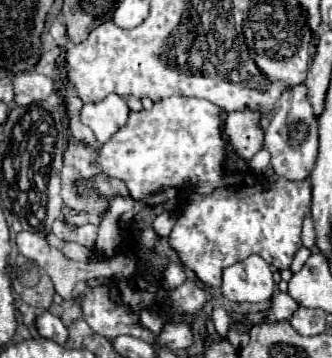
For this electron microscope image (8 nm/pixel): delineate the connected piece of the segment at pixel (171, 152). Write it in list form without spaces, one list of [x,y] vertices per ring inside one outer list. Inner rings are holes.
[[[167,97],[157,101],[151,111],[131,111],[125,129],[117,131],[99,153],[99,167],[103,173],[123,179],[131,197],[141,199],[151,207],[173,199],[183,185],[195,185],[195,193],[177,215],[169,243],[179,253],[181,261],[209,287],[221,285],[221,273],[225,267],[235,265],[253,253],[261,255],[267,263],[273,263],[277,271],[289,269],[295,253],[301,249],[301,223],[311,205],[309,181],[285,181],[275,175],[273,183],[263,183],[253,173],[231,175],[231,181],[227,181],[227,175],[221,169],[225,145],[227,143],[221,133],[221,109],[217,109],[217,105],[205,99]]]

